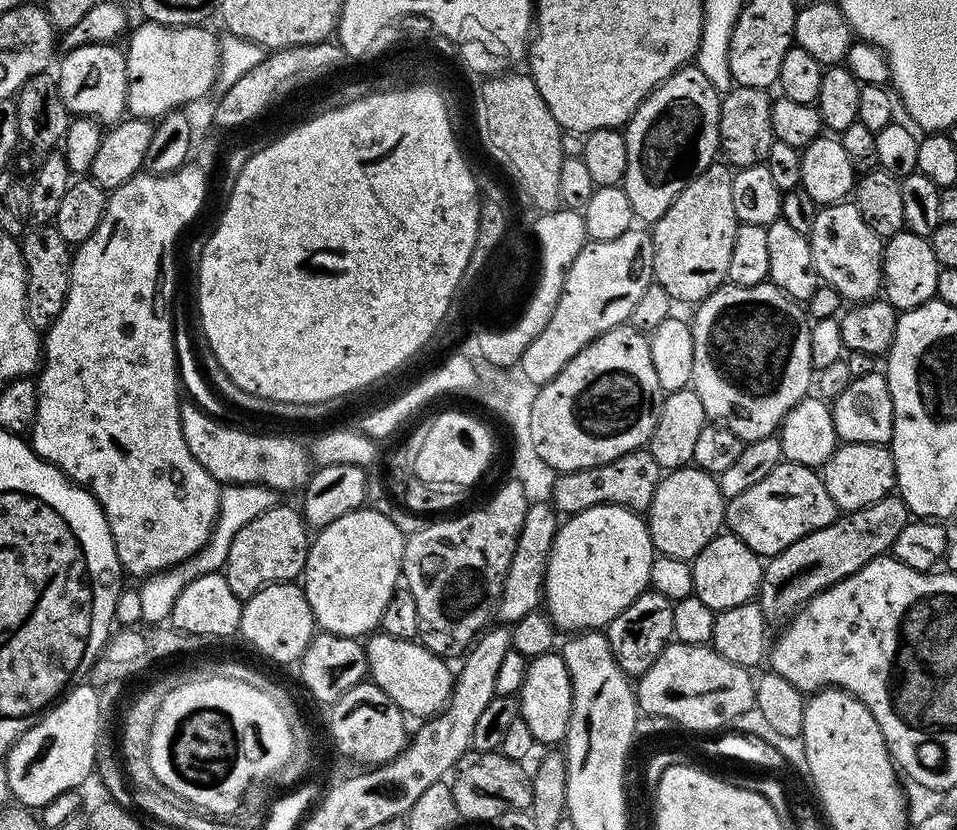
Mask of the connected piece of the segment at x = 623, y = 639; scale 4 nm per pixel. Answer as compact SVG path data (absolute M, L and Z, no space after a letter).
M646 590L618 618L614 618L608 623L606 635L610 642L610 650L614 650L614 658L618 666L630 678L639 678L654 666L658 654L667 644L673 643L674 637L674 610L673 601L668 600L662 594Z

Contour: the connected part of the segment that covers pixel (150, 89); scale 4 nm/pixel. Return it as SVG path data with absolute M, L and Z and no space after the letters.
M140 22L136 29L131 29L132 37L128 40L128 48L126 47L126 70L128 71L128 112L133 117L149 121L155 121L157 118L165 116L167 112L174 112L183 109L184 104L188 104L191 100L200 100L213 87L218 84L220 75L220 40L212 32L207 32L204 26L173 26L171 24L153 24L151 22Z

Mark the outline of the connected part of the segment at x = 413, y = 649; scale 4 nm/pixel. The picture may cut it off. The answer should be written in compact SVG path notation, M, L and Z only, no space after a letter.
M372 634L367 637L364 653L372 683L384 690L409 717L431 718L442 711L452 697L453 669L448 669L441 657L416 640Z

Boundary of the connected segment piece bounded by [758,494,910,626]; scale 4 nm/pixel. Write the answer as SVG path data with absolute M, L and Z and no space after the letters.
M893 494L862 510L837 515L830 526L822 526L822 530L814 530L806 538L798 538L798 542L786 546L786 550L764 564L758 603L768 625L783 625L819 592L862 570L874 558L891 553L902 526L909 523L906 502L899 494Z

